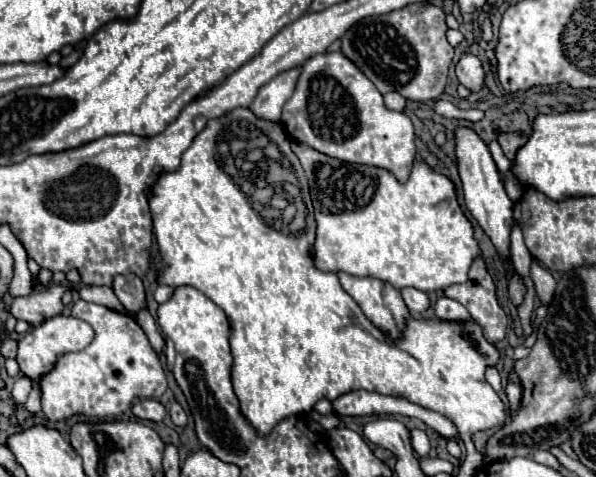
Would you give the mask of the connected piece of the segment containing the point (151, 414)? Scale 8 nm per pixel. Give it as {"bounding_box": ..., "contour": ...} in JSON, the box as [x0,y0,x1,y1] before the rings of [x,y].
{"bounding_box":[133,398,165,422],"contour":[[[143,398],[143,400],[137,400],[133,404],[133,414],[141,420],[151,420],[151,422],[161,422],[165,418],[165,408],[163,404],[159,404],[157,400],[151,400],[151,398]]]}

